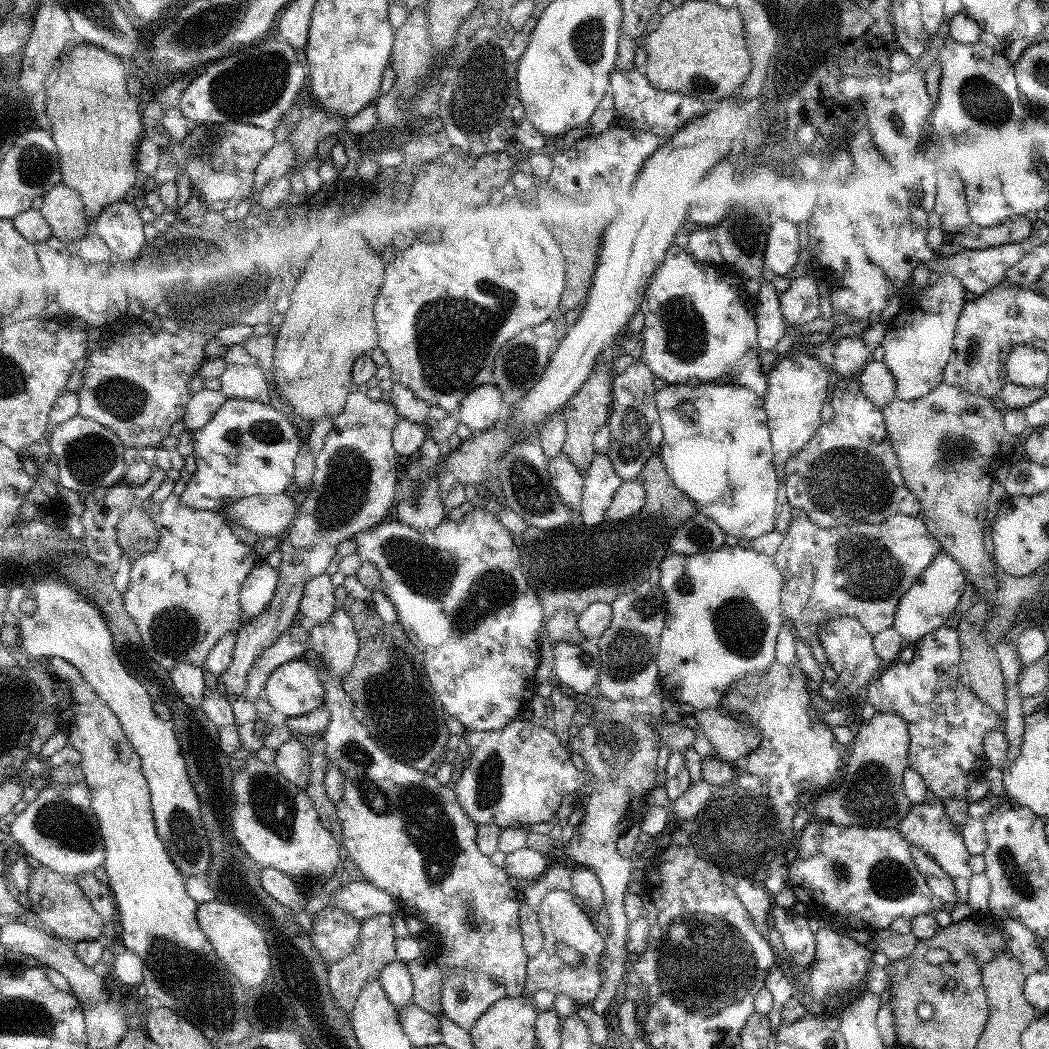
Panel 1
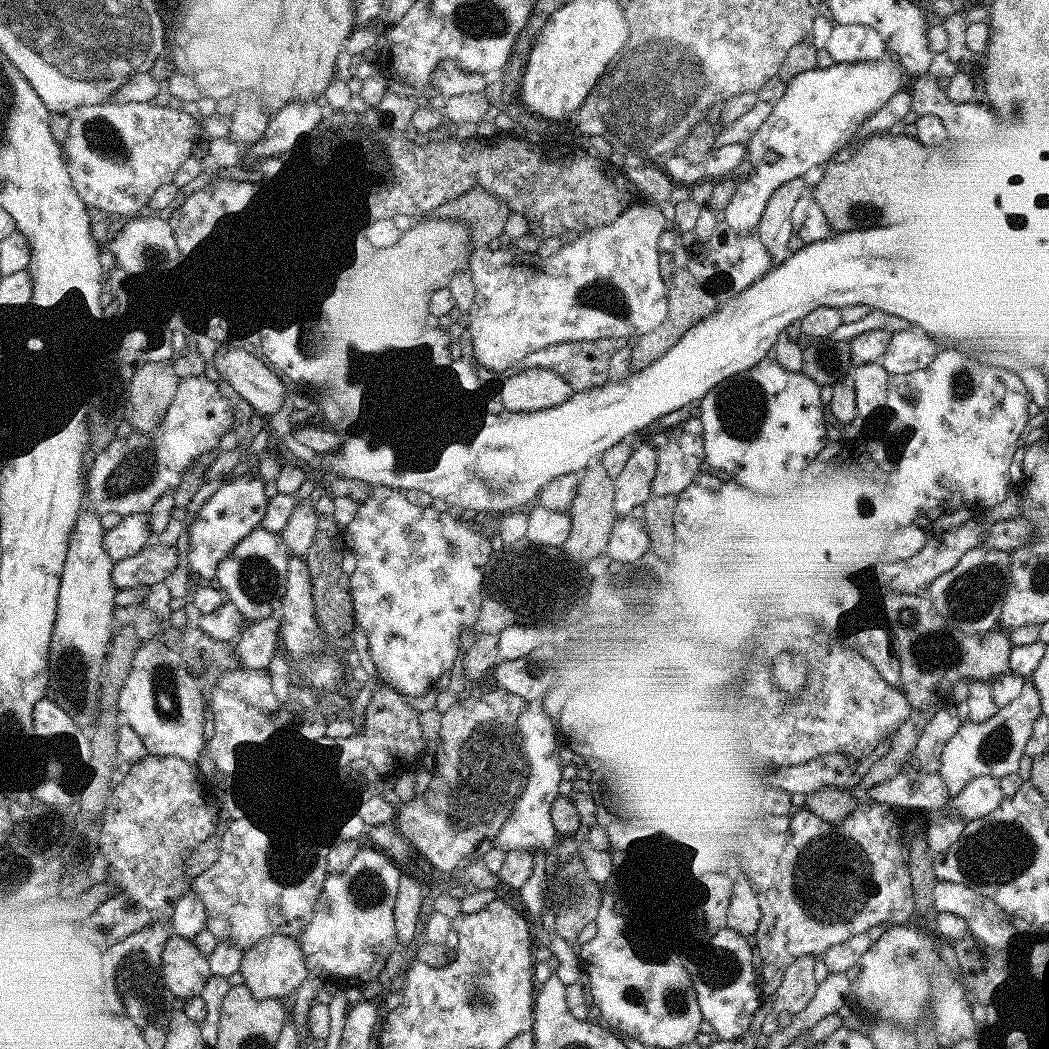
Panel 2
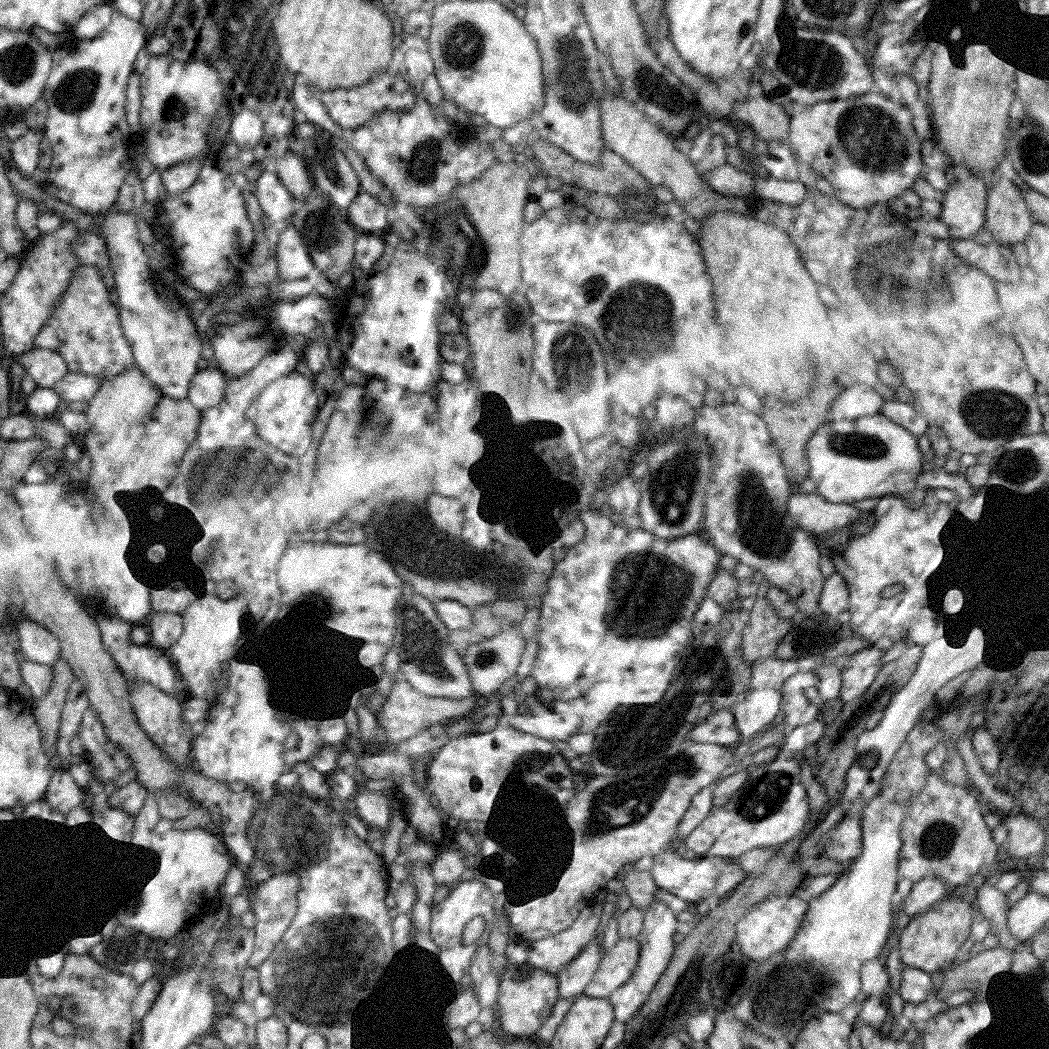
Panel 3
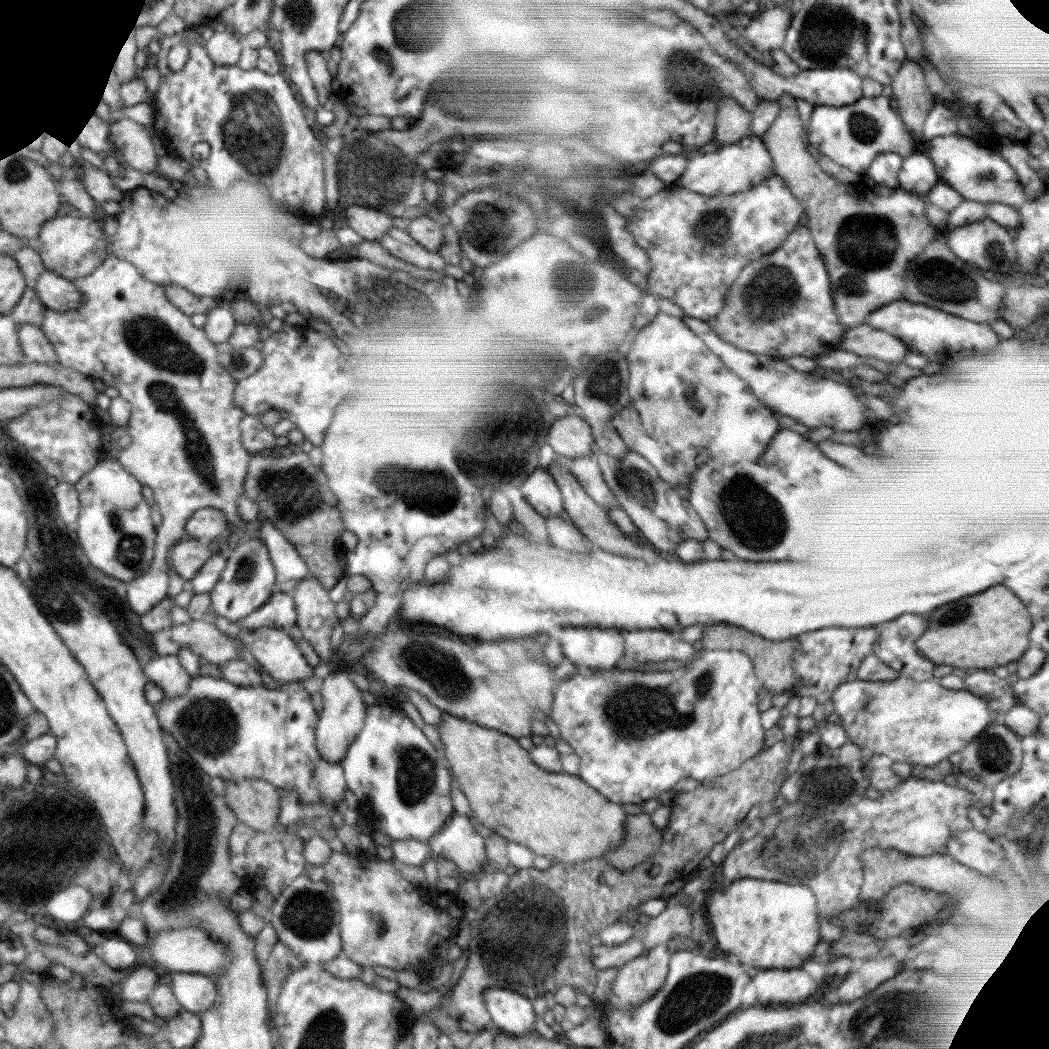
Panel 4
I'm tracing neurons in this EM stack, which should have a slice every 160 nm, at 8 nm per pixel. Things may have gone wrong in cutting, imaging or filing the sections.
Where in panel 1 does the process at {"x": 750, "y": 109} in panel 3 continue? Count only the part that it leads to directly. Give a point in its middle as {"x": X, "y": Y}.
{"x": 277, "y": 164}

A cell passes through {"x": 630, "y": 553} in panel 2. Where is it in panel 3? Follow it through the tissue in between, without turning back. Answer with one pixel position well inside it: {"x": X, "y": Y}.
{"x": 446, "y": 512}

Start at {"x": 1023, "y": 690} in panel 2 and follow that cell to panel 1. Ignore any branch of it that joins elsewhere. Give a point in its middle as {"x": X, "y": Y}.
{"x": 1026, "y": 531}

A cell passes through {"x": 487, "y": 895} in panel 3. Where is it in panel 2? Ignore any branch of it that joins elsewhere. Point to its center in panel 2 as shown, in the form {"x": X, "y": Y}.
{"x": 352, "y": 932}

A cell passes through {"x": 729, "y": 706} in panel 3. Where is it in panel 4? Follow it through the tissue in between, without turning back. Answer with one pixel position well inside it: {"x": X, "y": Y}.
{"x": 128, "y": 334}

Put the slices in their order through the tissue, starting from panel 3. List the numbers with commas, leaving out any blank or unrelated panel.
3, 1, 4, 2

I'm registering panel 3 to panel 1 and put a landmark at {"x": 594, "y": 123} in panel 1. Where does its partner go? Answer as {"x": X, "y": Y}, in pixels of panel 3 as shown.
{"x": 450, "y": 118}

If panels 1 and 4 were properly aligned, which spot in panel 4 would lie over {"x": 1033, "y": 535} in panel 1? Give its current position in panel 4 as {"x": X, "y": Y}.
{"x": 846, "y": 128}

